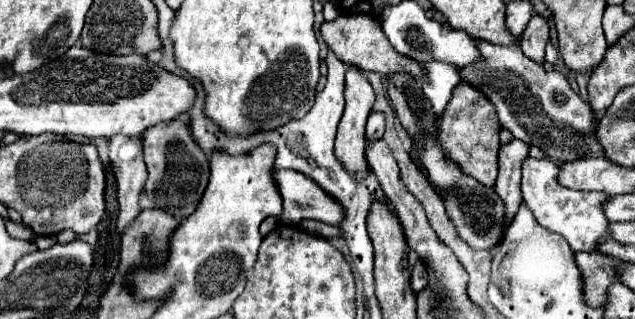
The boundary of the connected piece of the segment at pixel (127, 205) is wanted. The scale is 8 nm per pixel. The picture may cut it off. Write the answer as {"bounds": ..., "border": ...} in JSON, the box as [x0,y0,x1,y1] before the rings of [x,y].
{"bounds":[108,134,146,232],"border":[[[122,134],[112,136],[108,138],[108,156],[118,184],[118,202],[120,202],[118,232],[122,232],[126,224],[130,224],[130,220],[134,220],[134,216],[140,212],[138,196],[146,182],[142,140]]]}

